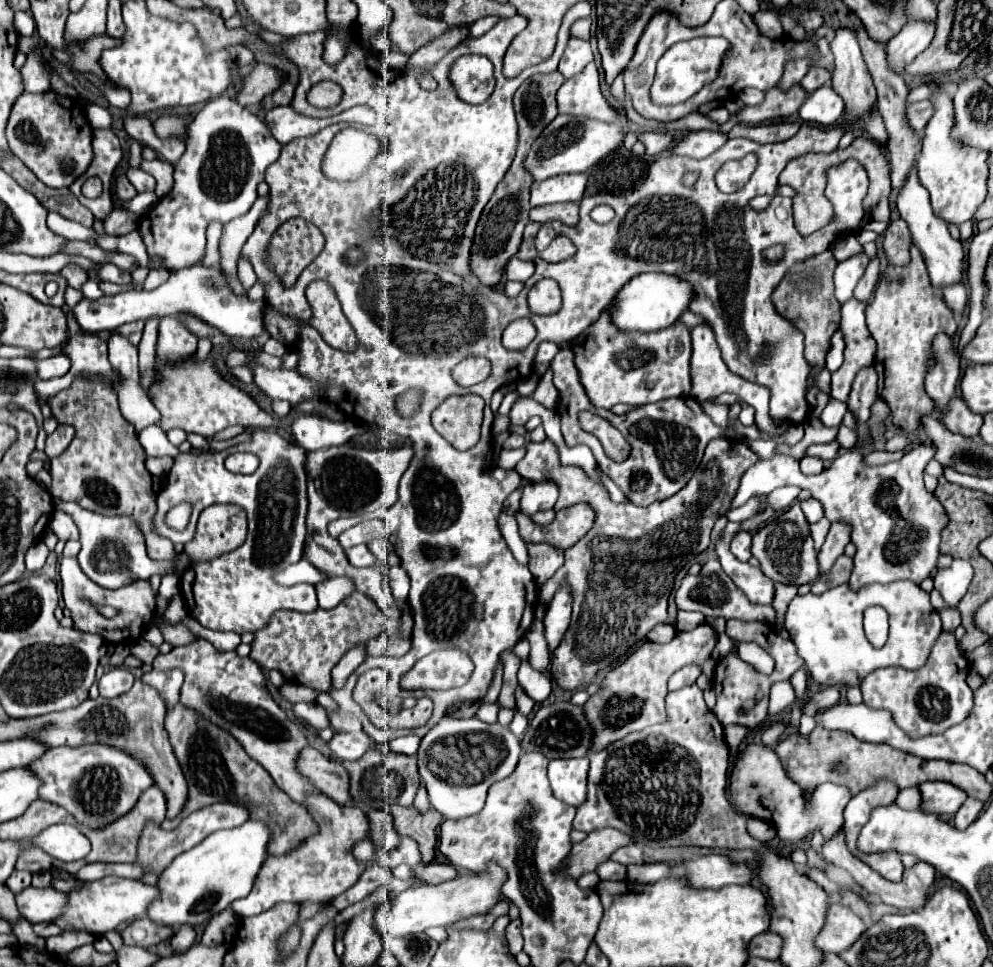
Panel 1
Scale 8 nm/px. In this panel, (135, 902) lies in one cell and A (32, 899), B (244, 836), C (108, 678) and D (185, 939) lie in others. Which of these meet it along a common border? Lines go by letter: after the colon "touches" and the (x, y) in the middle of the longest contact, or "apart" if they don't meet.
A: touches (65, 907)
B: touches (154, 900)
C: apart
D: apart

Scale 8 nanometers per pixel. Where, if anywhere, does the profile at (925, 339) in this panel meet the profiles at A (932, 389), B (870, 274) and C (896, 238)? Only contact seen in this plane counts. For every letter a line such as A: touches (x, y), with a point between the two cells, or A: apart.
A: touches (933, 365)
B: touches (875, 285)
C: touches (906, 264)

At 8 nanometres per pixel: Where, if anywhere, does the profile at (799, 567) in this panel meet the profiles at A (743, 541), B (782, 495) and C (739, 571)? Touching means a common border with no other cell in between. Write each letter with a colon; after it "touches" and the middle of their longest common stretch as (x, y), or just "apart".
A: touches (750, 546)
B: touches (788, 508)
C: touches (767, 576)

